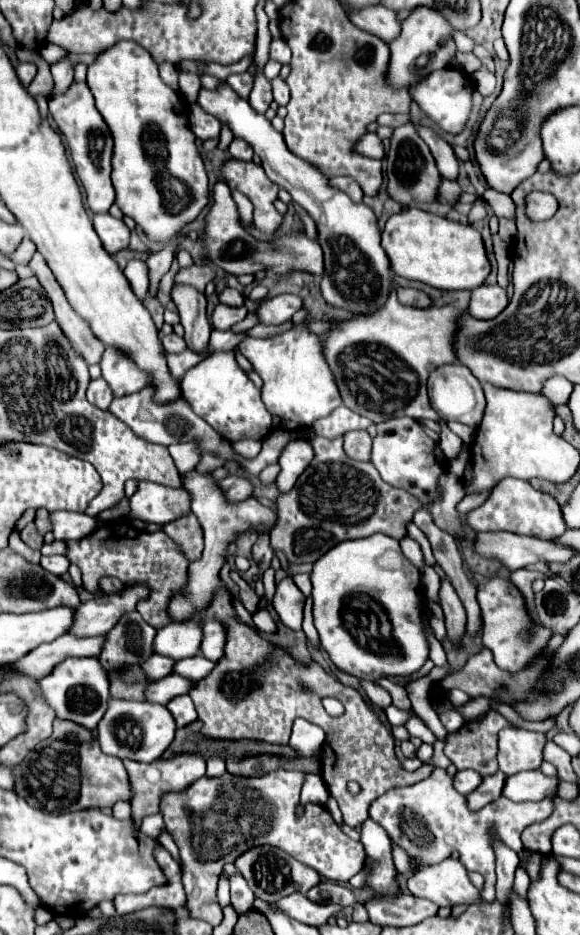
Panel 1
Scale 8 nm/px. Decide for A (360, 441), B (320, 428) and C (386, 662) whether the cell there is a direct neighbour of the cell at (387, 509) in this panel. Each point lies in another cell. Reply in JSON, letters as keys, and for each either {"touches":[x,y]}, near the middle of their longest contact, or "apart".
{"A":{"touches":[352,456]},"B":{"touches":[329,438]},"C":{"touches":[356,538]}}

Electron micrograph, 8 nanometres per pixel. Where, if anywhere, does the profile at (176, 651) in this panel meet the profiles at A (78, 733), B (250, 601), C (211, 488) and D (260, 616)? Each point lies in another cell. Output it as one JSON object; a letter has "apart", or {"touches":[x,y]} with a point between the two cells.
{"A":"apart","B":"apart","C":{"touches":[180,622]},"D":"apart"}

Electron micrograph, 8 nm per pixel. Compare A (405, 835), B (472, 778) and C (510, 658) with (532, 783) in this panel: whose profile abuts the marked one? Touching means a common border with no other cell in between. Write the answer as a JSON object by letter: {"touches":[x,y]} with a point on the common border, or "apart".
{"A":{"touches":[525,801]},"B":"apart","C":"apart"}

